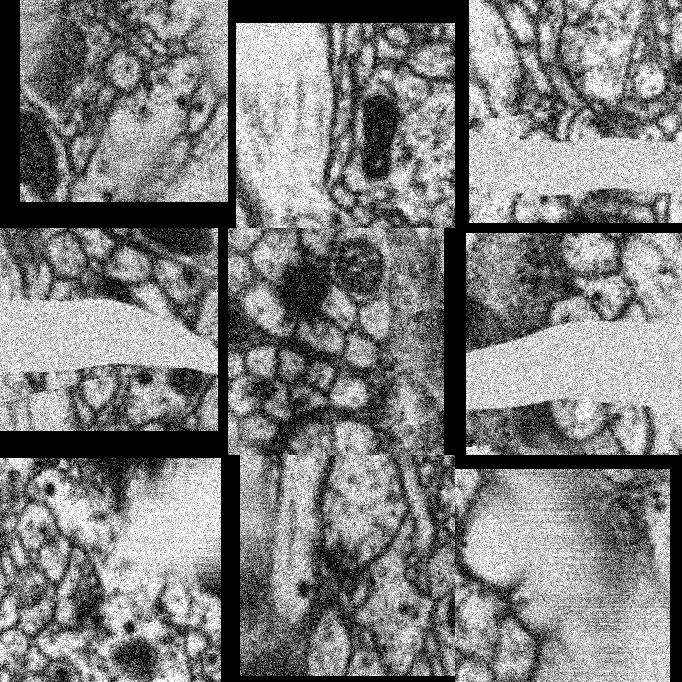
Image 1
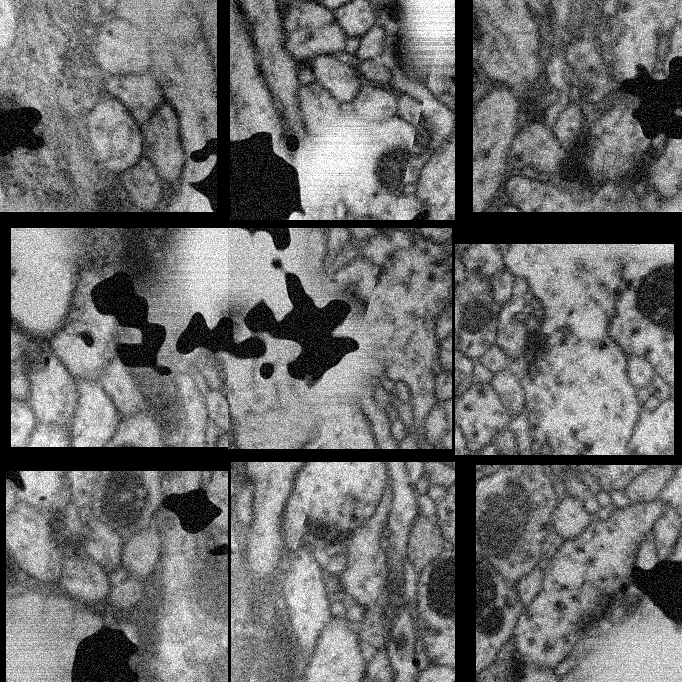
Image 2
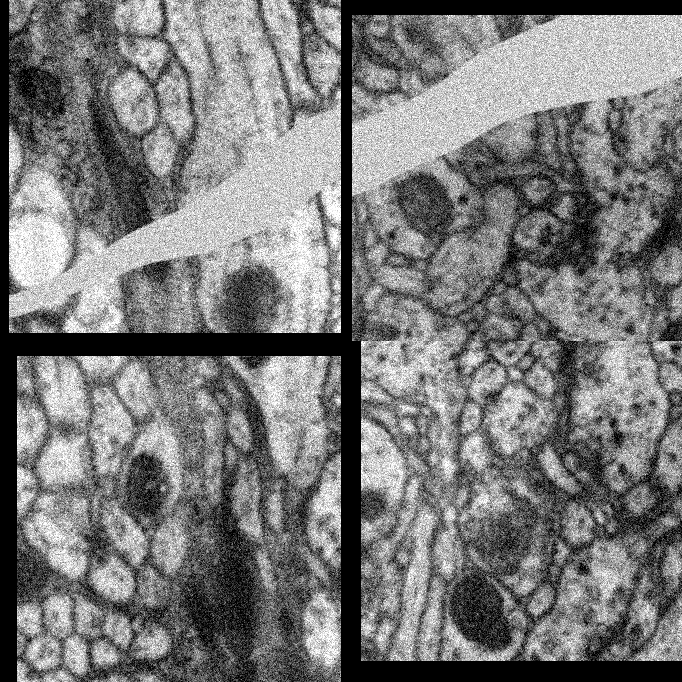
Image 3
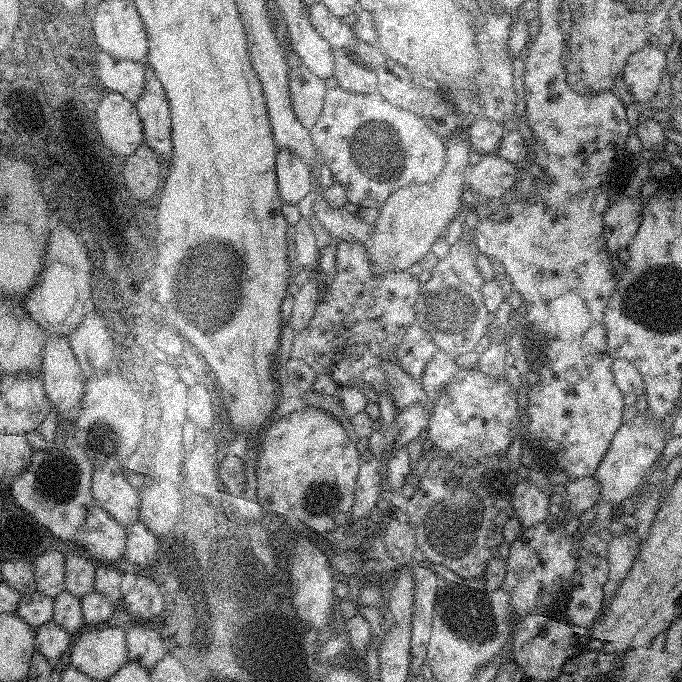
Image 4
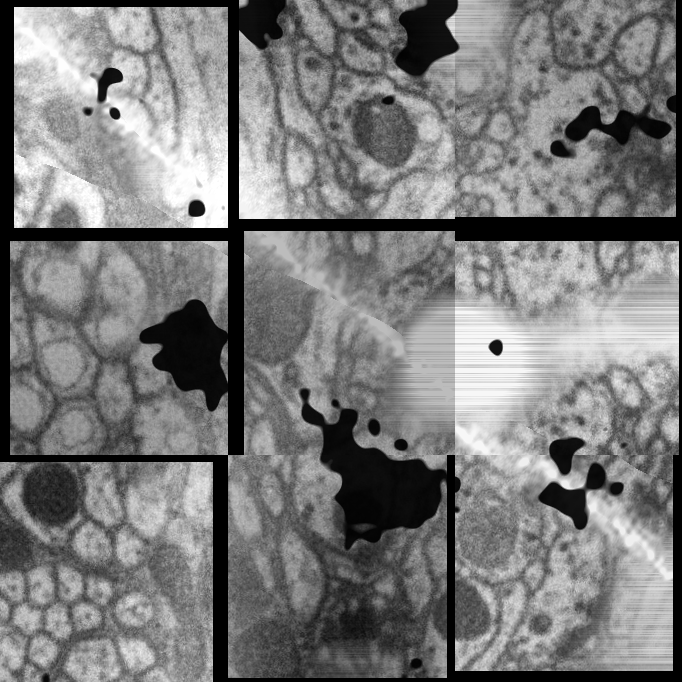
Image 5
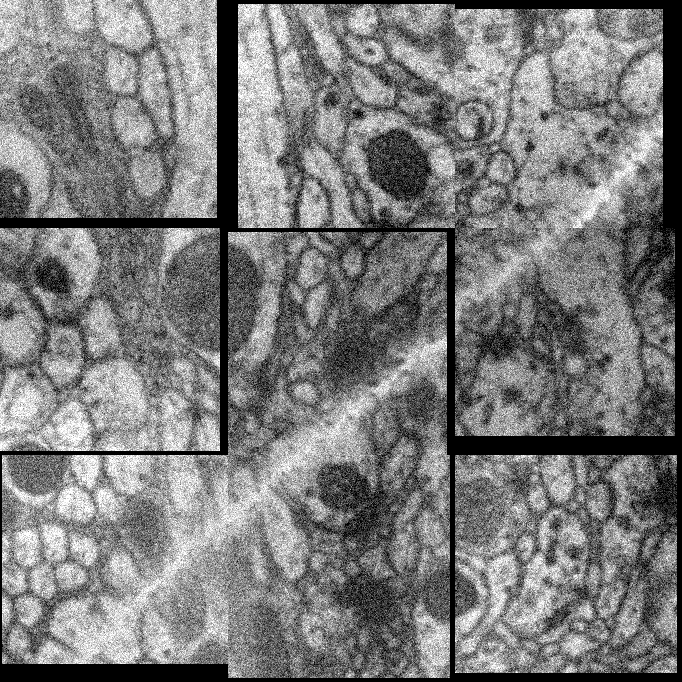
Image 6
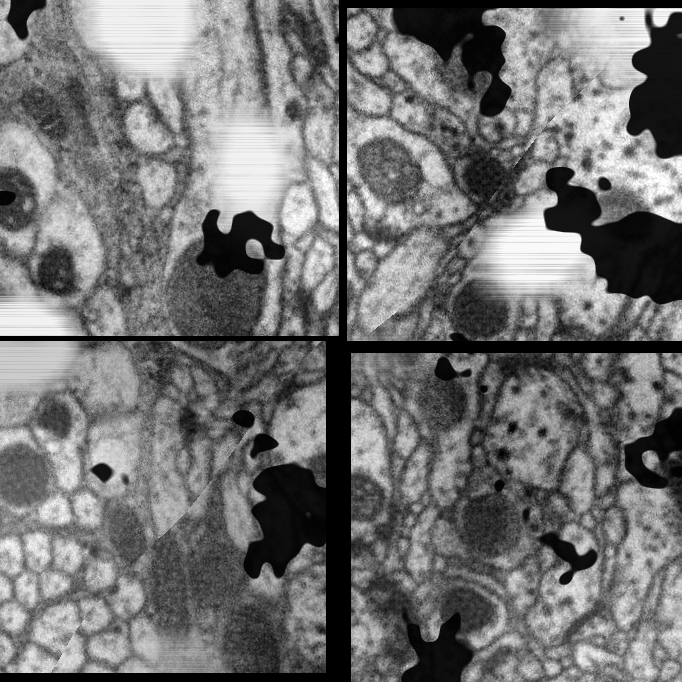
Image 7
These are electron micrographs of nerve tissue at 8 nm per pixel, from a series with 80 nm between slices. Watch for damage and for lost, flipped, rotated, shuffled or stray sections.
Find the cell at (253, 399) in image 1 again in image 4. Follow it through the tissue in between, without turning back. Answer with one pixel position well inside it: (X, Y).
(37, 609)

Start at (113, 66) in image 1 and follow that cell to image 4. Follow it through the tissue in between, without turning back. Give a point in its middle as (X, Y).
(530, 503)

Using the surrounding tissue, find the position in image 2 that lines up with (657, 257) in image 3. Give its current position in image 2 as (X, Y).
(654, 174)

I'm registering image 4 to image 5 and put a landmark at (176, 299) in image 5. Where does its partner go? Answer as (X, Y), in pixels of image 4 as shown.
(121, 264)

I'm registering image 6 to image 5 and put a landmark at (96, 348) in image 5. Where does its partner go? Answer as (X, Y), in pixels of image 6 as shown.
(45, 323)

